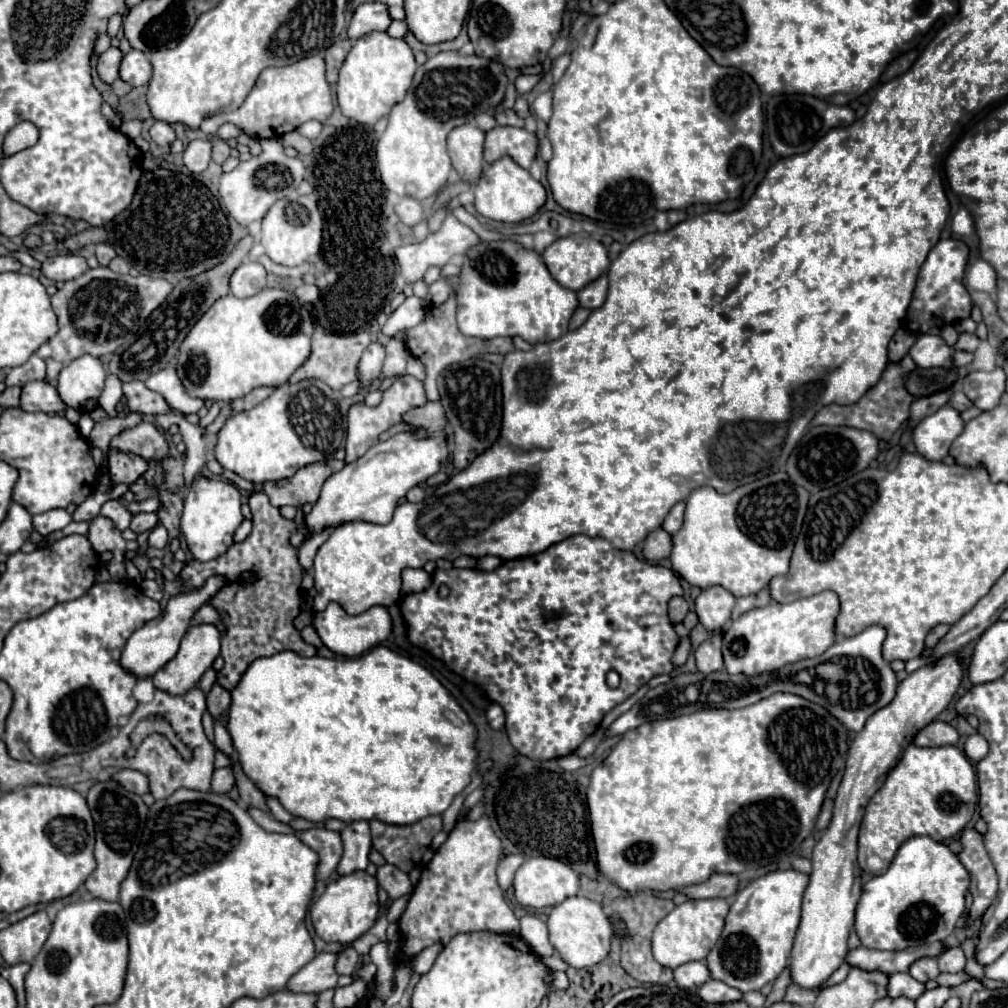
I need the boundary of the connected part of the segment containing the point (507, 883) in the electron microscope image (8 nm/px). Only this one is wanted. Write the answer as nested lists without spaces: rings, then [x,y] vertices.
[[[505,855],[499,865],[497,865],[497,879],[499,879],[499,887],[503,891],[507,891],[513,885],[513,877],[515,871],[523,865],[525,855]]]

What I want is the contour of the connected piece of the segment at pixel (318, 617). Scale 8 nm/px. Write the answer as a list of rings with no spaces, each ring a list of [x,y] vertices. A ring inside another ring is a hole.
[[[329,603],[329,607],[325,611],[315,613],[313,627],[317,629],[319,637],[323,639],[323,643],[331,651],[341,653],[341,655],[349,655],[349,657],[357,657],[357,655],[365,653],[367,649],[385,641],[393,631],[393,621],[391,621],[391,615],[385,607],[371,607],[359,615],[347,615],[337,603]]]

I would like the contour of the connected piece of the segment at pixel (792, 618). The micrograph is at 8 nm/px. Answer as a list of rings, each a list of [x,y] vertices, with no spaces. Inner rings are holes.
[[[821,591],[817,595],[797,599],[793,603],[781,605],[771,603],[763,609],[753,609],[743,613],[739,619],[731,621],[731,625],[723,633],[723,659],[725,669],[731,675],[759,675],[761,671],[773,671],[773,667],[783,667],[785,663],[793,663],[793,659],[807,659],[809,655],[821,655],[829,645],[835,643],[835,617],[839,613],[839,595],[833,591]]]

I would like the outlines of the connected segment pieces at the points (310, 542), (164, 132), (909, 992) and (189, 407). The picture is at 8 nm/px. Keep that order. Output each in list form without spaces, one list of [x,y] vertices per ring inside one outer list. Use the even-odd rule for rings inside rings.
[[[325,527],[325,531],[311,535],[311,537],[299,547],[299,563],[301,563],[303,569],[311,569],[317,549],[323,545],[323,541],[325,541],[329,535],[331,535],[331,527]]]
[[[155,121],[155,125],[151,127],[151,139],[161,147],[171,147],[171,143],[177,139],[177,135],[169,123]]]
[[[891,973],[889,977],[889,997],[909,997],[915,1001],[925,991],[925,985],[913,979],[909,973]]]
[[[167,363],[161,371],[149,375],[147,381],[145,381],[145,385],[151,391],[163,395],[163,399],[167,401],[167,405],[171,409],[179,411],[179,413],[199,413],[203,409],[203,399],[191,397],[185,391],[185,387],[183,387],[183,383],[181,383],[181,379],[179,379],[177,369],[175,369],[173,363]]]

